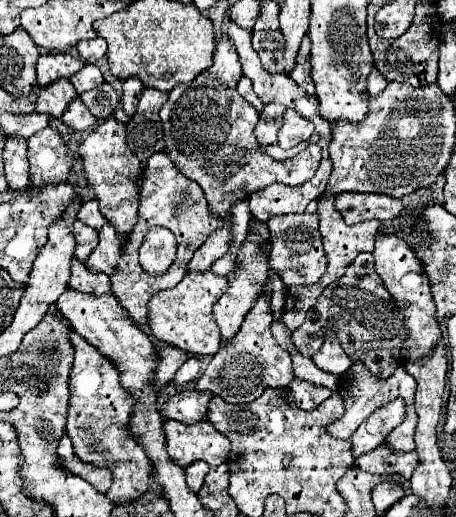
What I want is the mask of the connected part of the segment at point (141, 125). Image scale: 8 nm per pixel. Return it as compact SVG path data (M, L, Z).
M146 87L140 95L138 109L128 123L126 143L142 163L146 163L154 153L164 151L164 135L158 111L166 99L168 93Z

